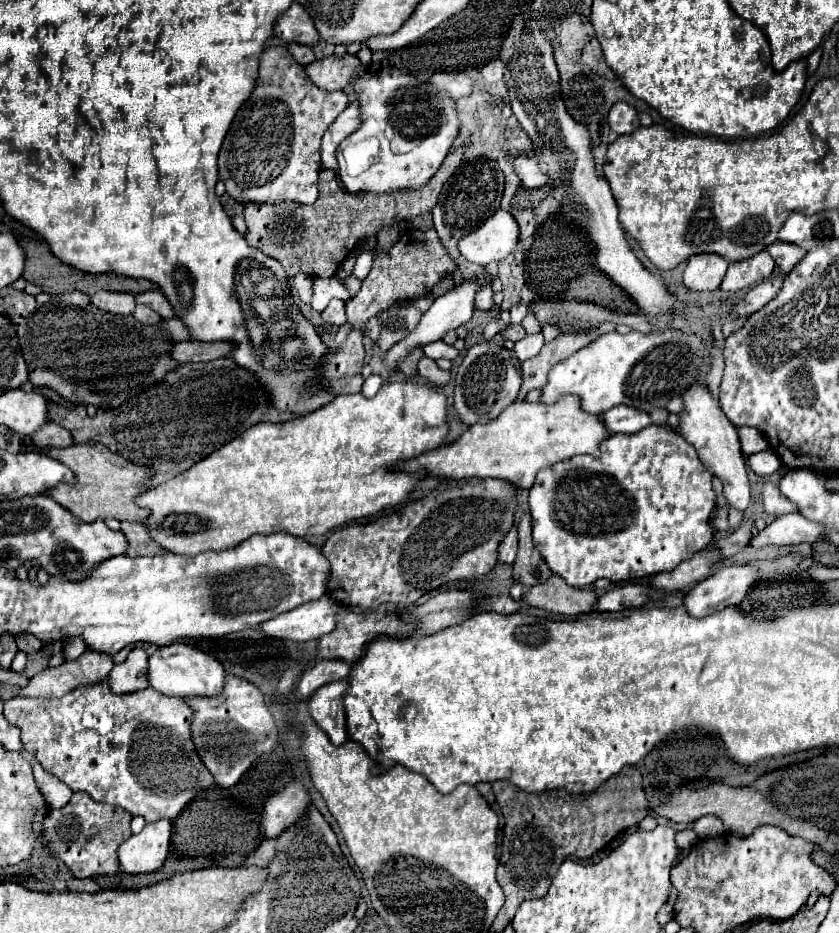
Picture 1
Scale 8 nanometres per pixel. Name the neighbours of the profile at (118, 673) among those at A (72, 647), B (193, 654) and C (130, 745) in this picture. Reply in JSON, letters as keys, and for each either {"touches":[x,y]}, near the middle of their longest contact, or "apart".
{"A":"apart","B":{"touches":[146,672]},"C":{"touches":[123,693]}}

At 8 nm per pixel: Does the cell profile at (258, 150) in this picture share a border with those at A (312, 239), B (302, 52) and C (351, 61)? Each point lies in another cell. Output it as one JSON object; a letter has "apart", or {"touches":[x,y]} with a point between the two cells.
{"A":{"touches":[291,202]},"B":{"touches":[294,57]},"C":{"touches":[317,85]}}

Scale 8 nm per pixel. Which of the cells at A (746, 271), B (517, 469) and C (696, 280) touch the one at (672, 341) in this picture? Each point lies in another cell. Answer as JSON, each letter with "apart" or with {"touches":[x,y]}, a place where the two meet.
{"A":"apart","B":{"touches":[573,395]},"C":"apart"}

